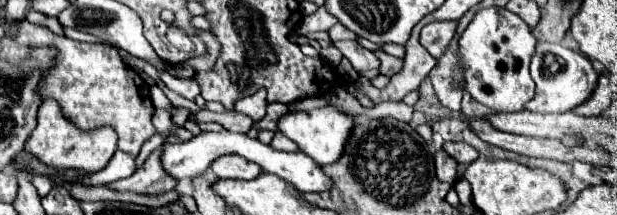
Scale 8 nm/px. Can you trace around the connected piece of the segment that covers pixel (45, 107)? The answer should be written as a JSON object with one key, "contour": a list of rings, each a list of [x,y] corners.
{"contour":[[[45,100],[39,106],[37,126],[31,132],[29,140],[25,142],[25,150],[29,150],[29,154],[33,154],[37,160],[41,160],[53,168],[99,172],[107,166],[107,162],[111,160],[111,156],[117,150],[117,134],[111,128],[83,132],[83,130],[75,128],[67,118],[63,118],[55,100]]]}

